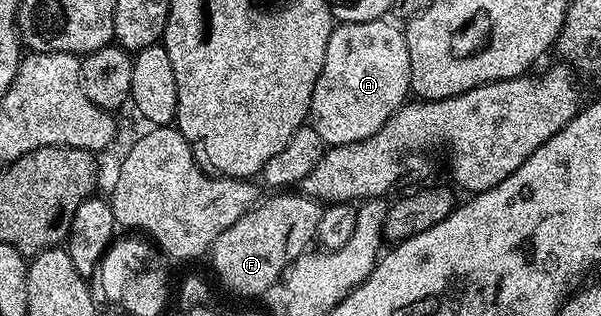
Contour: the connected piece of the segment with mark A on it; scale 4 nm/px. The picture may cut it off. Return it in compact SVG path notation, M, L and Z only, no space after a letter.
M389 19L363 23L346 21L338 24L331 39L327 39L323 71L319 71L307 118L326 146L359 143L375 135L375 131L406 104L411 93L411 59L407 55L404 32L392 23Z

